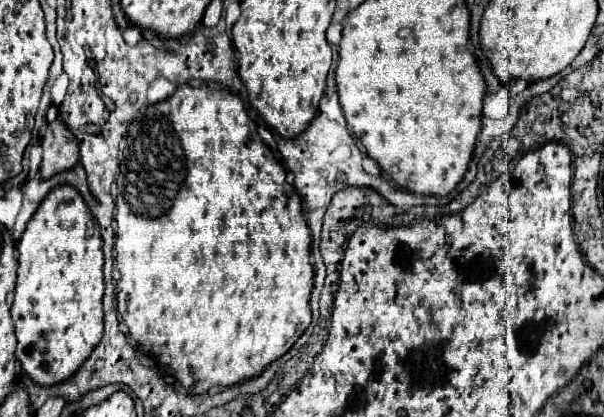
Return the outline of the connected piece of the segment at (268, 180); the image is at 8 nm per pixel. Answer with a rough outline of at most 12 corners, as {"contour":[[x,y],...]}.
{"contour":[[228,87],[128,127],[118,313],[190,395],[310,325],[302,199]]}

